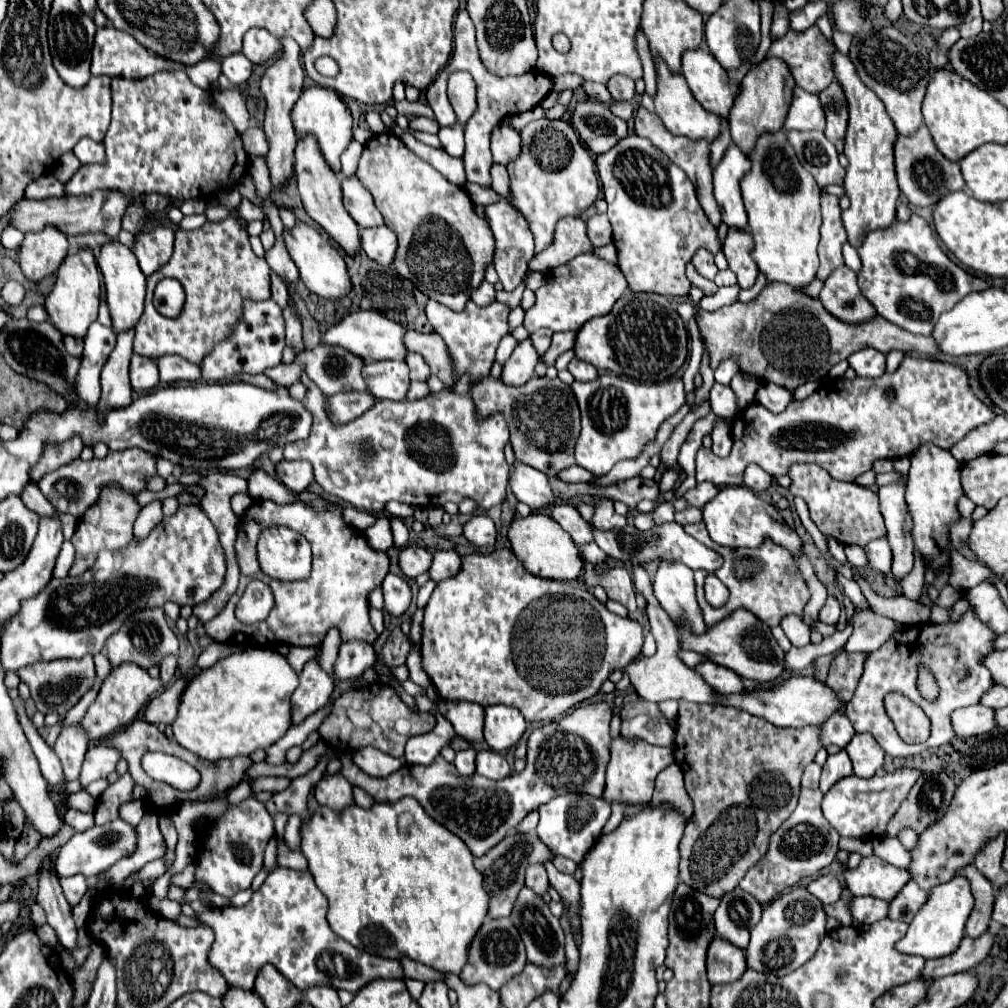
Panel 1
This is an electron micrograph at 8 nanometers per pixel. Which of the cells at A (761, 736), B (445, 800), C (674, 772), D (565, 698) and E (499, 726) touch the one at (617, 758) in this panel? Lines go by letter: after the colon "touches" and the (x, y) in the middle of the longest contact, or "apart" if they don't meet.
A: touches (674, 755)
B: touches (605, 767)
C: touches (656, 778)
D: apart
E: apart

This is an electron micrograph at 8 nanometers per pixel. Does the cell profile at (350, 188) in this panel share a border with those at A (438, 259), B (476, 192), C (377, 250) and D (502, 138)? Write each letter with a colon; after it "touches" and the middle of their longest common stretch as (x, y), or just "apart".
A: touches (372, 198)
B: apart
C: touches (372, 226)
D: apart

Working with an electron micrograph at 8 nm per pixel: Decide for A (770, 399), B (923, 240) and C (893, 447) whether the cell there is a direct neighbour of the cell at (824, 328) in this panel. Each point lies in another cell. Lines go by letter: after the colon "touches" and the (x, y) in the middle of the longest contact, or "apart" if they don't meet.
A: touches (777, 384)
B: touches (902, 327)
C: touches (918, 356)

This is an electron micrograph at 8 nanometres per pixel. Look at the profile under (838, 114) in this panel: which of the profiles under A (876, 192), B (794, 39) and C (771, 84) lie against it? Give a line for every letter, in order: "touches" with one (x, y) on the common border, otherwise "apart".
A: touches (847, 112)
B: touches (827, 87)
C: apart

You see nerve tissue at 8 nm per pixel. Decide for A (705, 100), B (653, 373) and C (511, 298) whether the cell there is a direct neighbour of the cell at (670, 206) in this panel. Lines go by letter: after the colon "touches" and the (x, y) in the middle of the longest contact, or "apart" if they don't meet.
A: apart
B: touches (651, 292)
C: apart

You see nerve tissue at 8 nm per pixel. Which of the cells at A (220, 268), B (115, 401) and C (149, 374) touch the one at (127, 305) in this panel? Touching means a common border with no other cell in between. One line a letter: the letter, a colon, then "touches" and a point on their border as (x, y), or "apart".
A: touches (143, 302)
B: touches (124, 329)
C: apart

